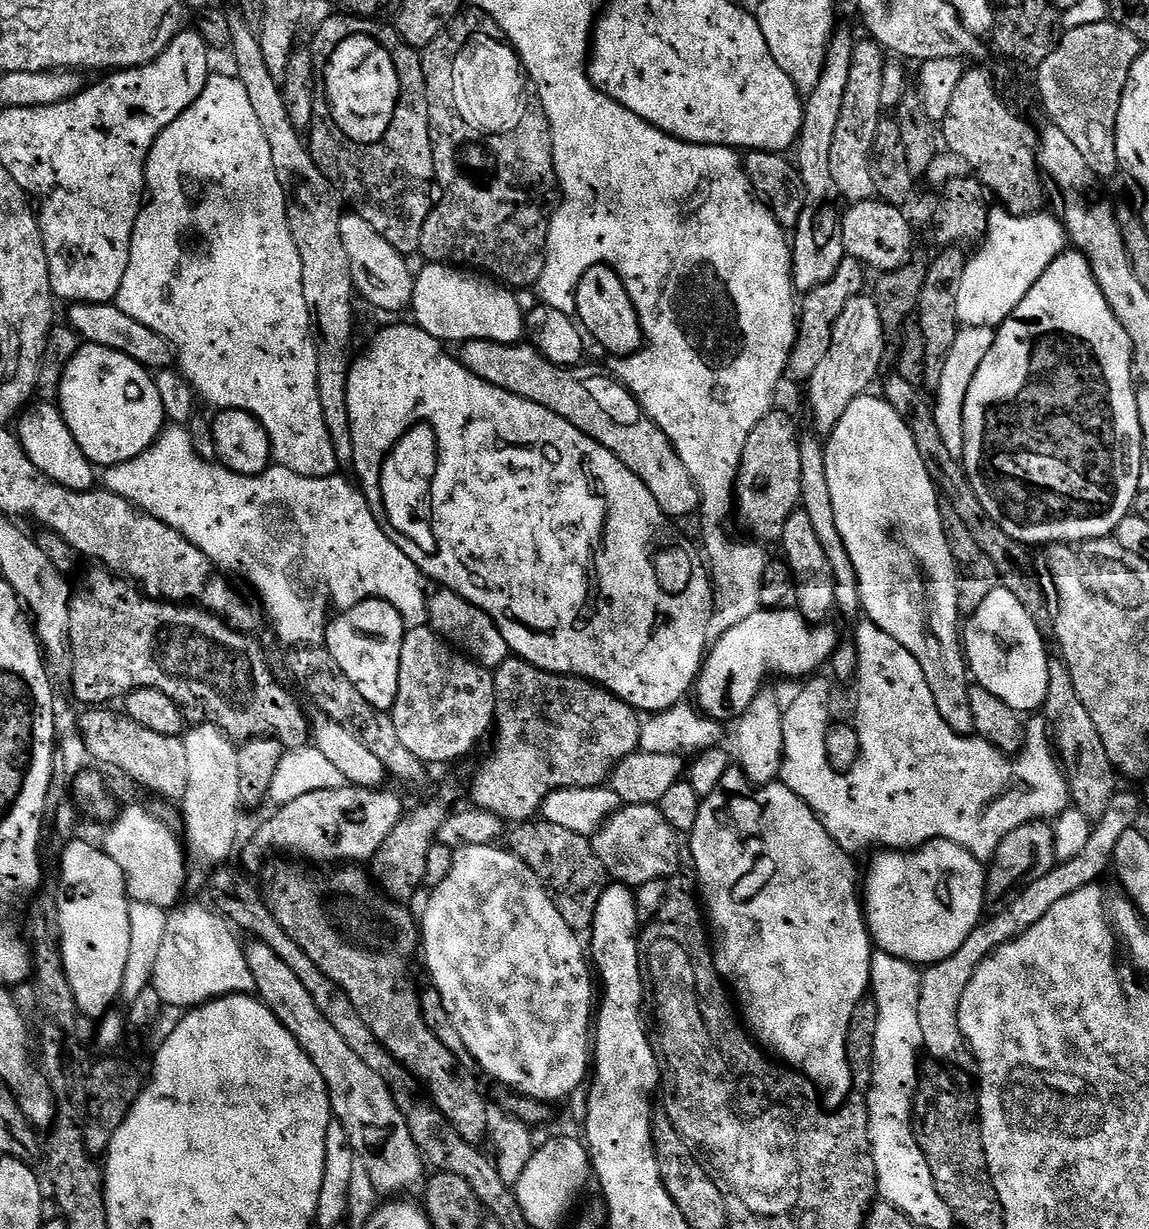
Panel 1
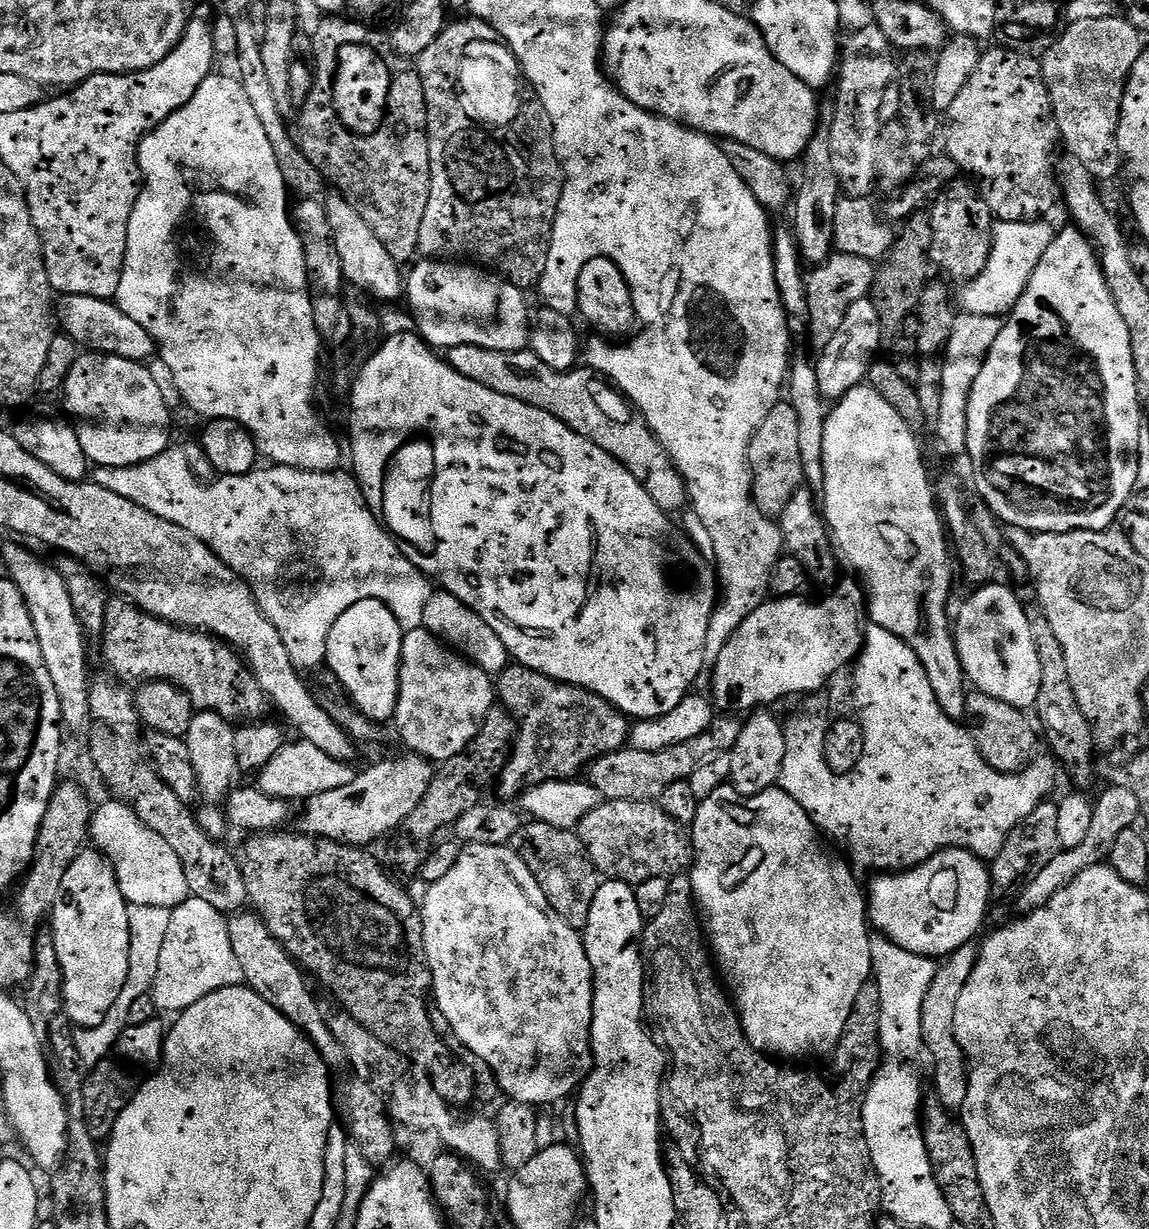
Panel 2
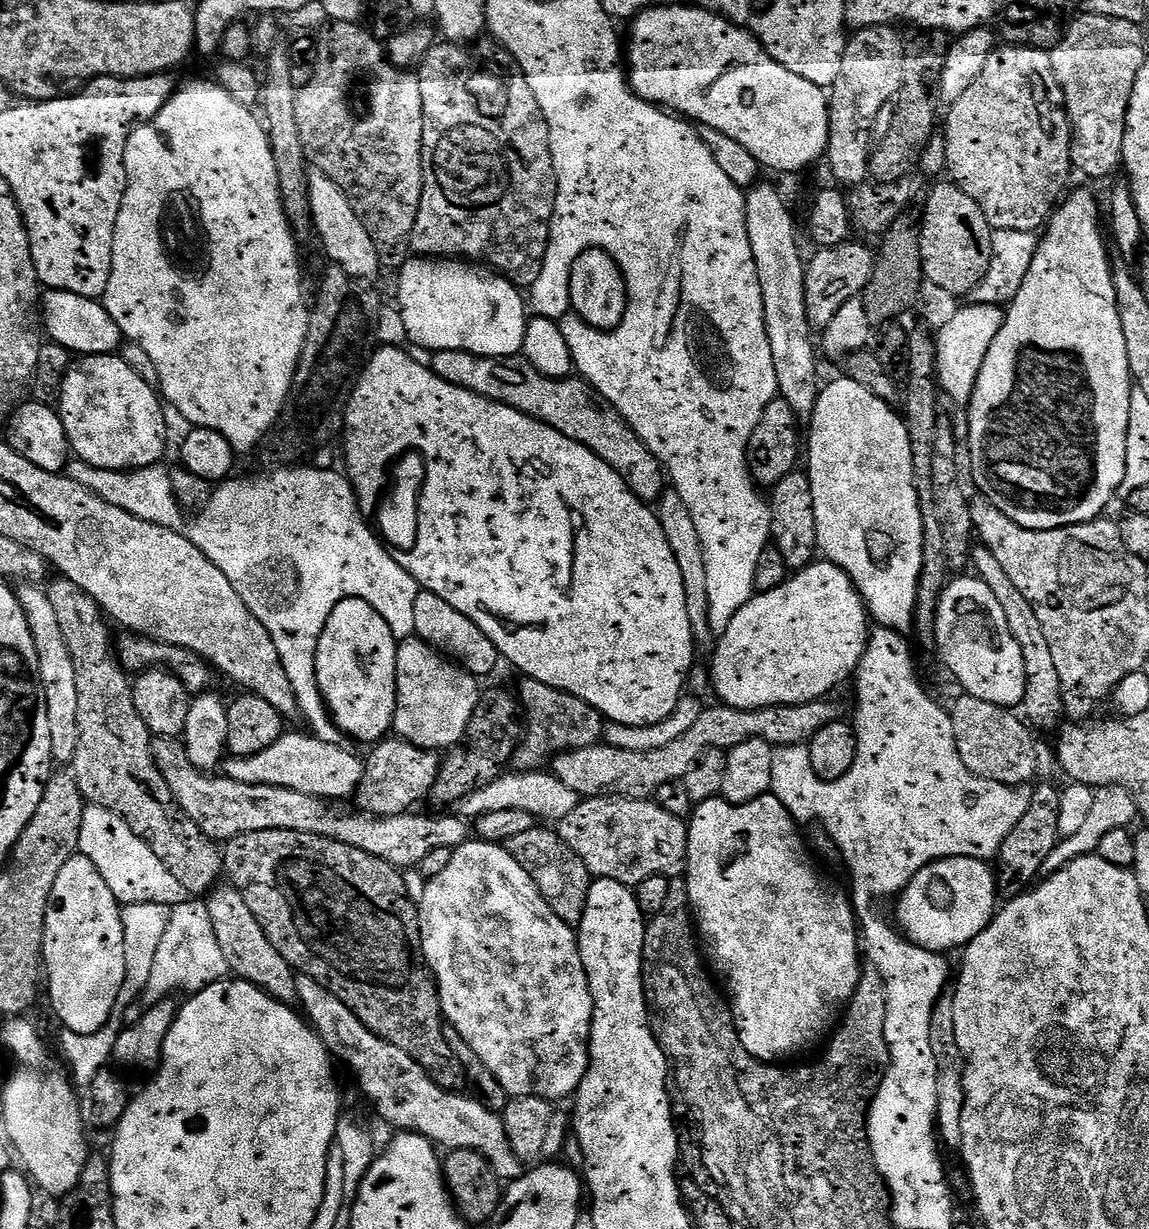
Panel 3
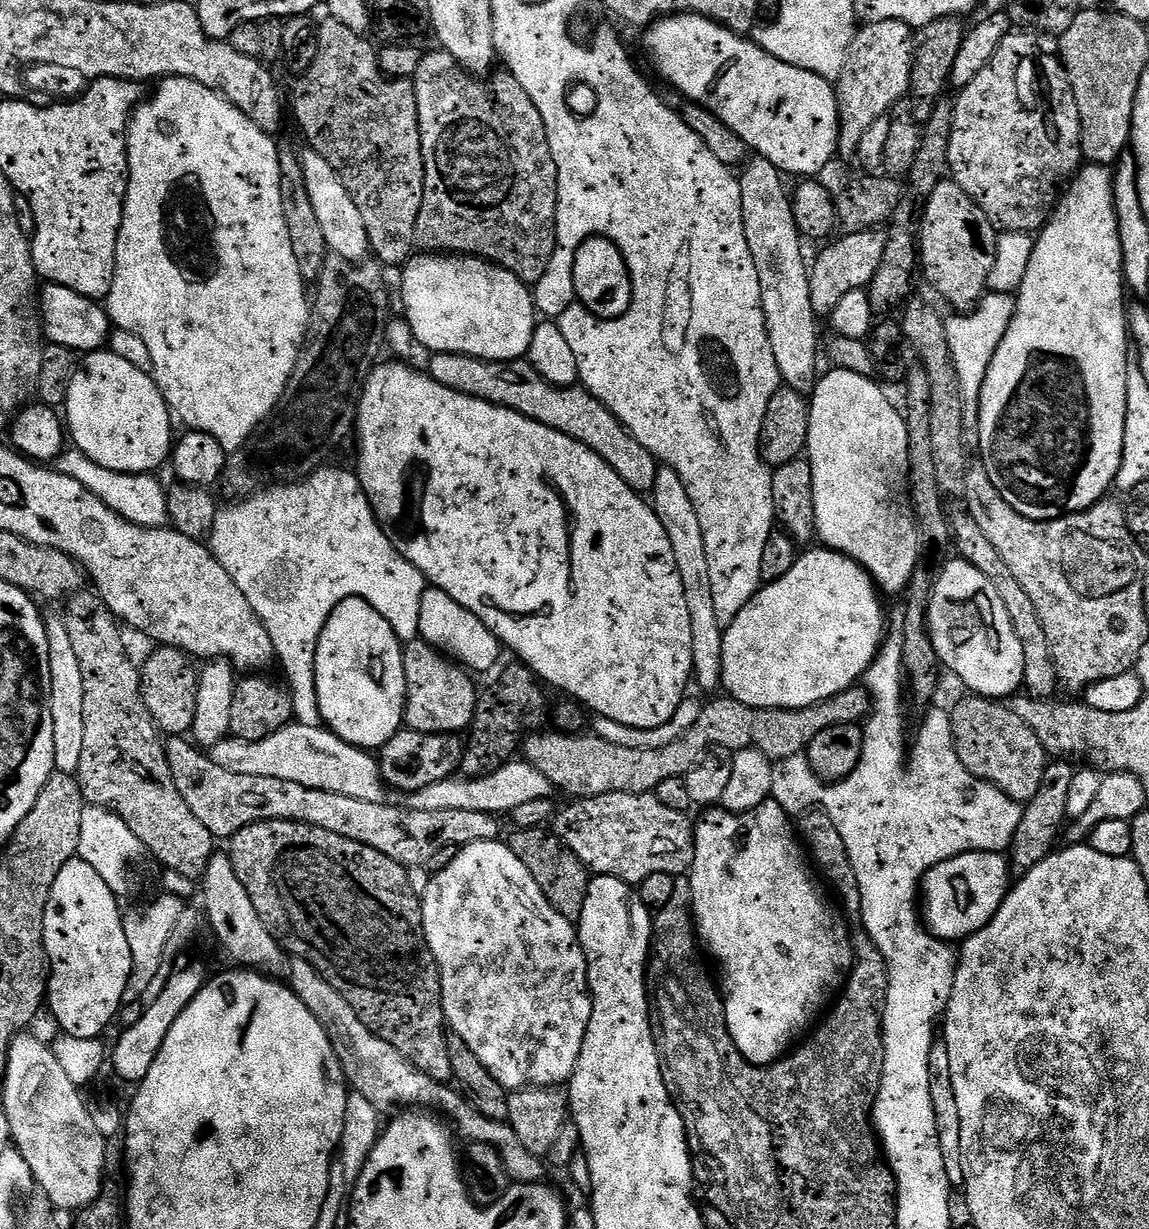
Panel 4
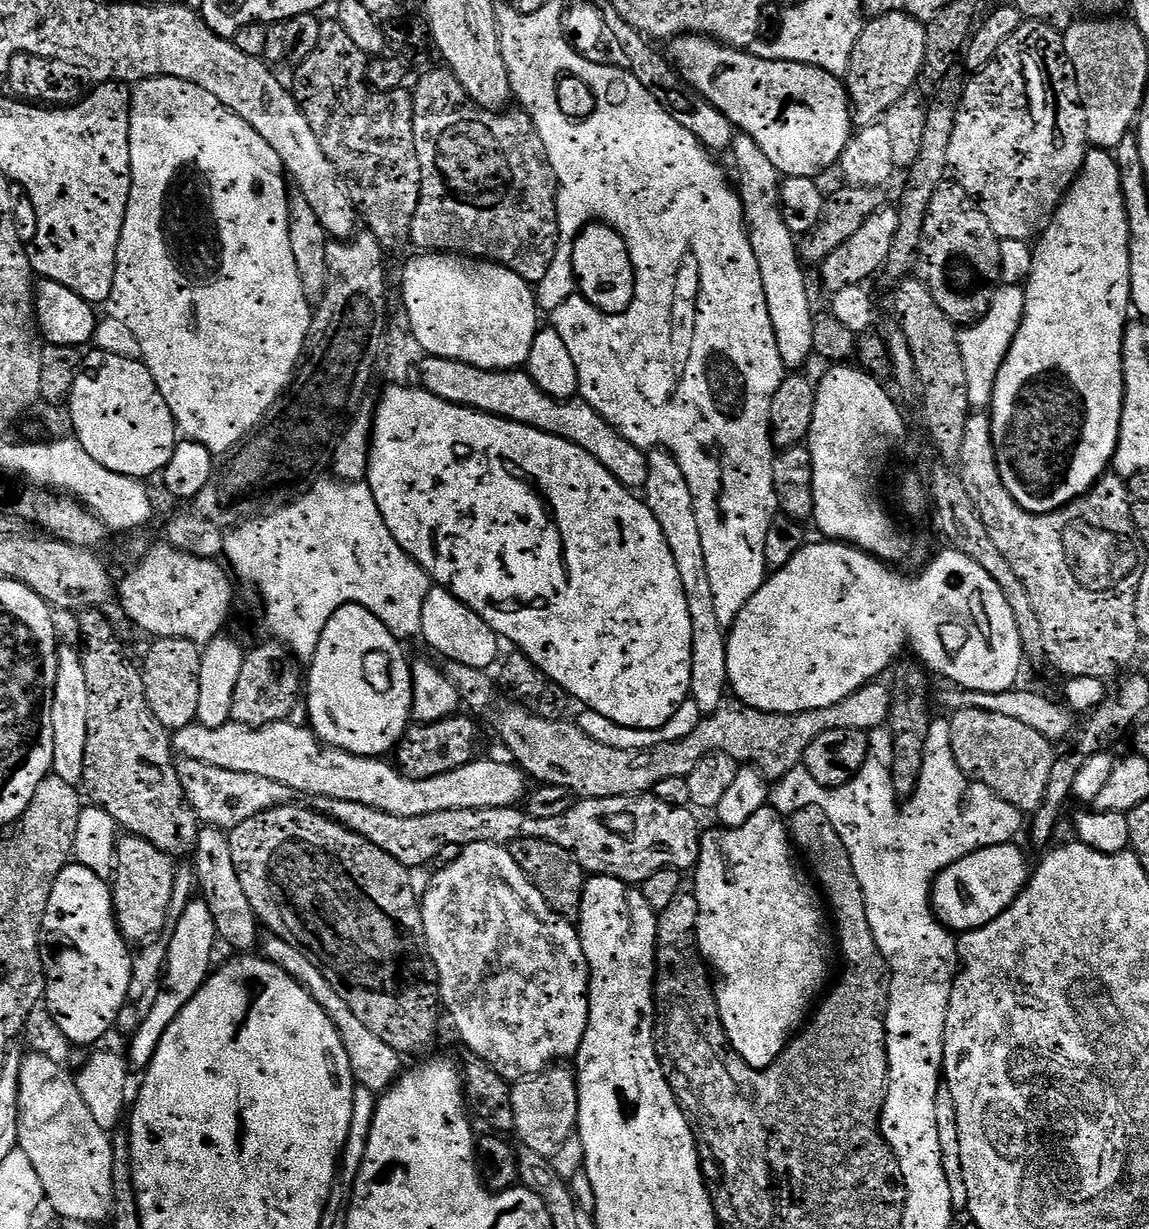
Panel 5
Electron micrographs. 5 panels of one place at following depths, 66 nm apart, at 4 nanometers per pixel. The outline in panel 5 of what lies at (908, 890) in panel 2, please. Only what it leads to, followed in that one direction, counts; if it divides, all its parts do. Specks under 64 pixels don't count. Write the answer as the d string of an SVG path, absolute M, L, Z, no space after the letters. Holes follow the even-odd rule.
M1019 843L979 848L966 858L946 866L932 885L932 911L945 928L956 934L973 932L975 928L994 922L1015 901L1028 883L1030 864Z

